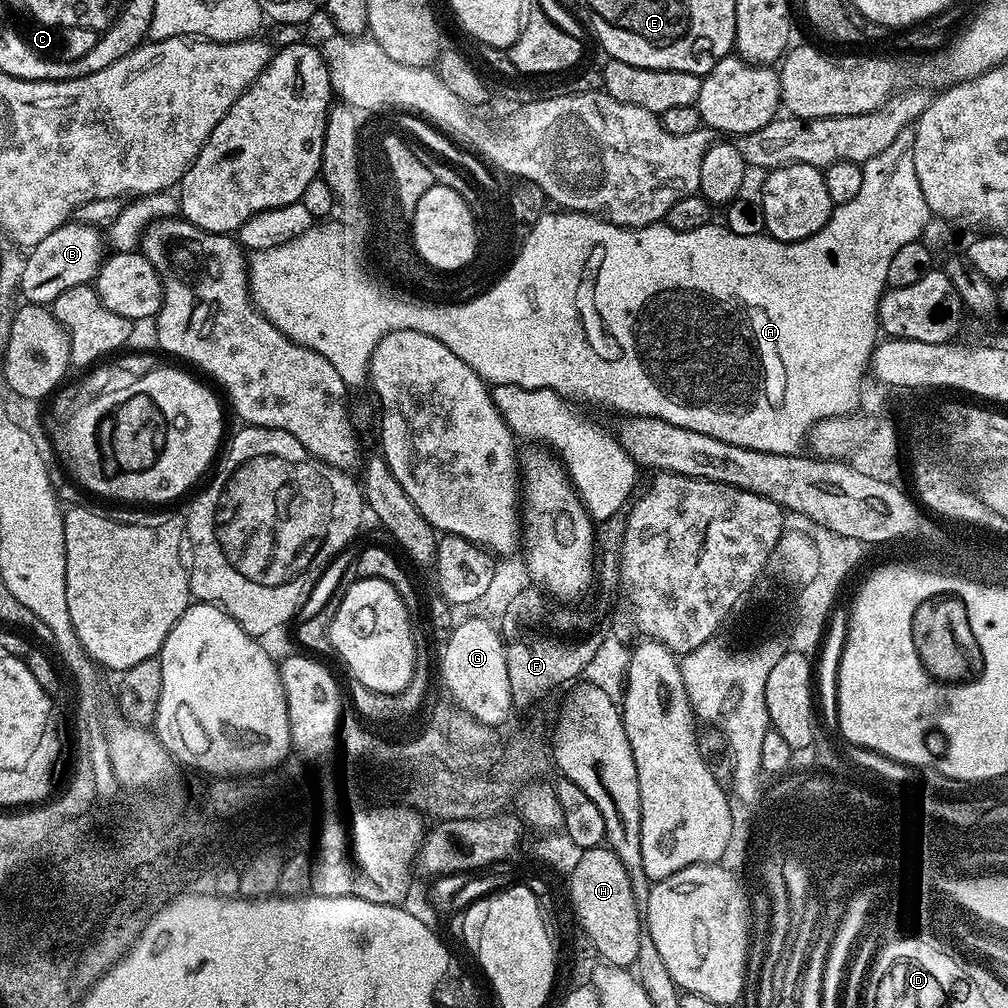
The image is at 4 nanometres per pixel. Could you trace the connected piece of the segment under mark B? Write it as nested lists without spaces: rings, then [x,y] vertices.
[[[75,222],[58,226],[54,234],[46,234],[46,238],[42,238],[42,242],[35,244],[27,253],[19,295],[24,295],[27,303],[48,306],[54,298],[58,298],[58,294],[62,294],[62,290],[70,290],[70,286],[92,284],[106,259],[104,248],[106,240],[99,228]]]

